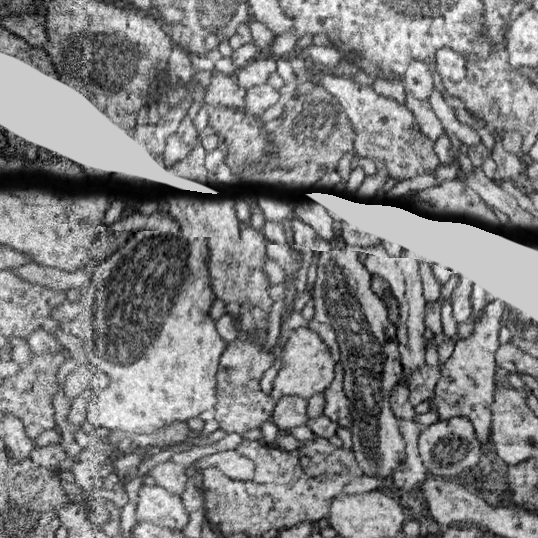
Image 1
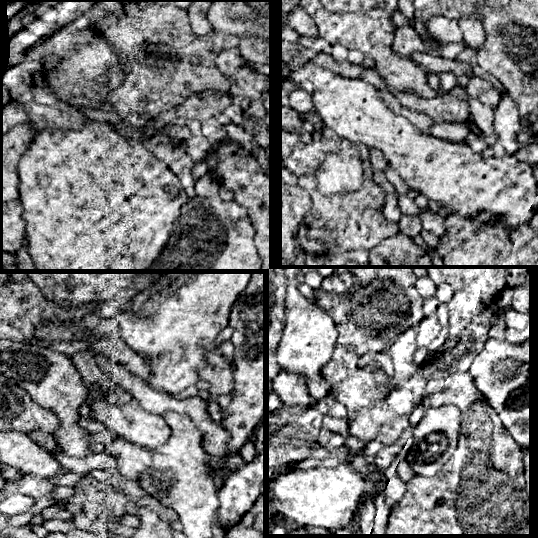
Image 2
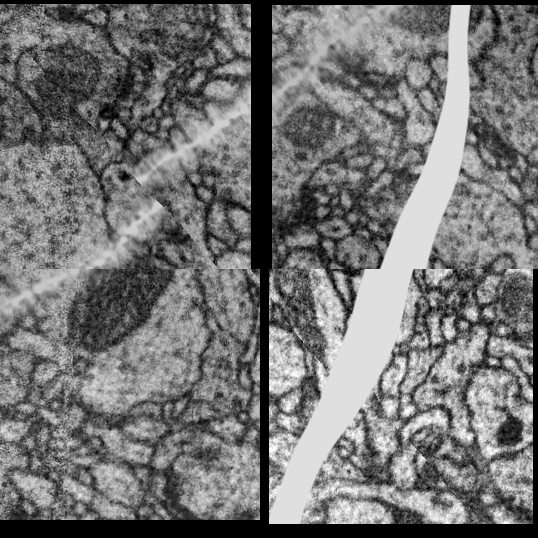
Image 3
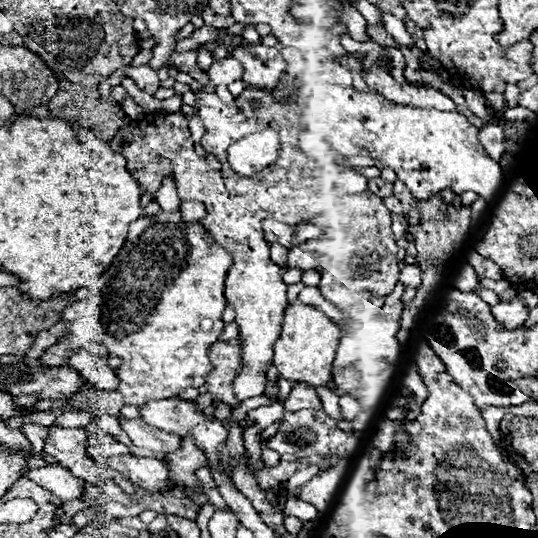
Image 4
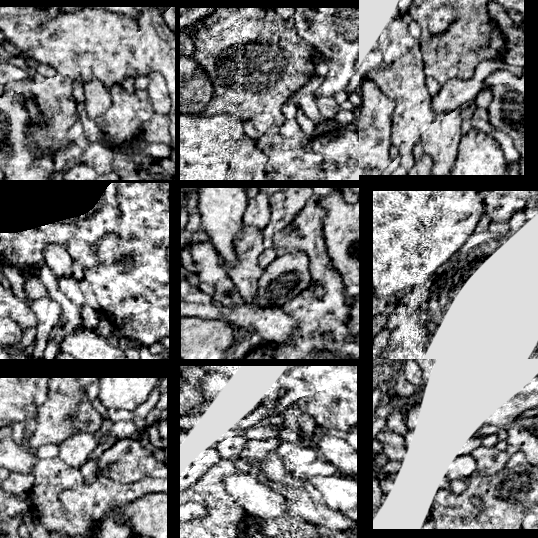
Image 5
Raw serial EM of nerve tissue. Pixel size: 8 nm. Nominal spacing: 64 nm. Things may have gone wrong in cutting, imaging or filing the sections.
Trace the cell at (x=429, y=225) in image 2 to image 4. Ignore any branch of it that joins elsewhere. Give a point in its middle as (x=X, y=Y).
(x=383, y=189)

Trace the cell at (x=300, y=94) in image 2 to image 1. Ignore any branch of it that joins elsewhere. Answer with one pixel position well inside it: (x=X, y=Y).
(x=258, y=100)

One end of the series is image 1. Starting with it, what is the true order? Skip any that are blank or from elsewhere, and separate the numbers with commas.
1, 3, 5, 4, 2

